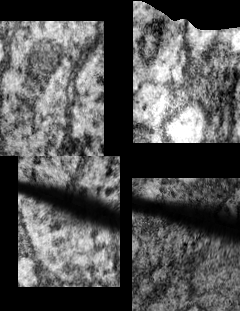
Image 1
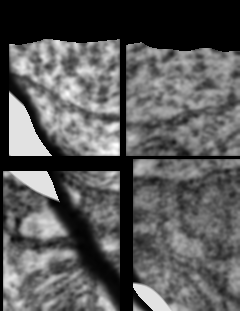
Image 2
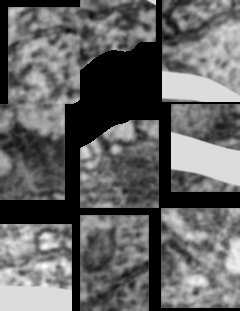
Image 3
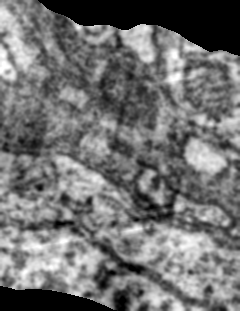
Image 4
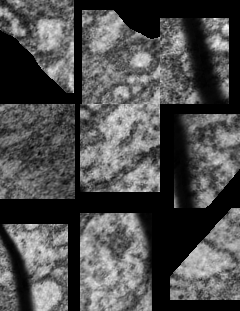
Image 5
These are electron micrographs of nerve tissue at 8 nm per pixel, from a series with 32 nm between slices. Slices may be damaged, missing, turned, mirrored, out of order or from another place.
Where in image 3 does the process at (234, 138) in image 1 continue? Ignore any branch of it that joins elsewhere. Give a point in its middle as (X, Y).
(186, 17)

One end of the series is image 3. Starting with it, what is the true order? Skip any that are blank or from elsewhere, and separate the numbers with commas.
3, 1, 5, 4, 2

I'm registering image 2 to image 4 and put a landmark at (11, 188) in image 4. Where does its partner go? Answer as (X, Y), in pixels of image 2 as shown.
(227, 141)

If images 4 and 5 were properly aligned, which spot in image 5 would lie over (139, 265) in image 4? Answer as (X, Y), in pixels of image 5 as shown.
(125, 166)

